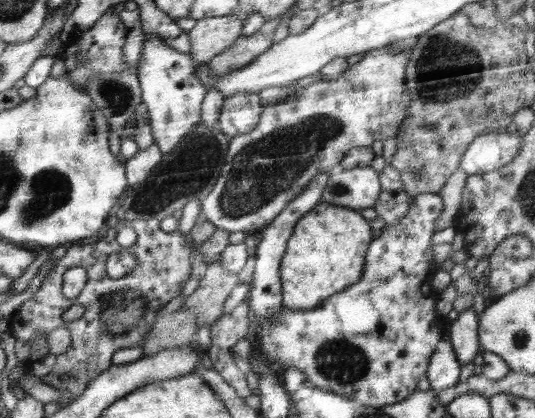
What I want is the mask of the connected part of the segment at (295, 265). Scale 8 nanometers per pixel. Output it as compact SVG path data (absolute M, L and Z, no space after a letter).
M323 202L295 224L282 258L283 304L293 310L308 310L349 288L363 275L365 255L371 244L371 225L359 211Z

